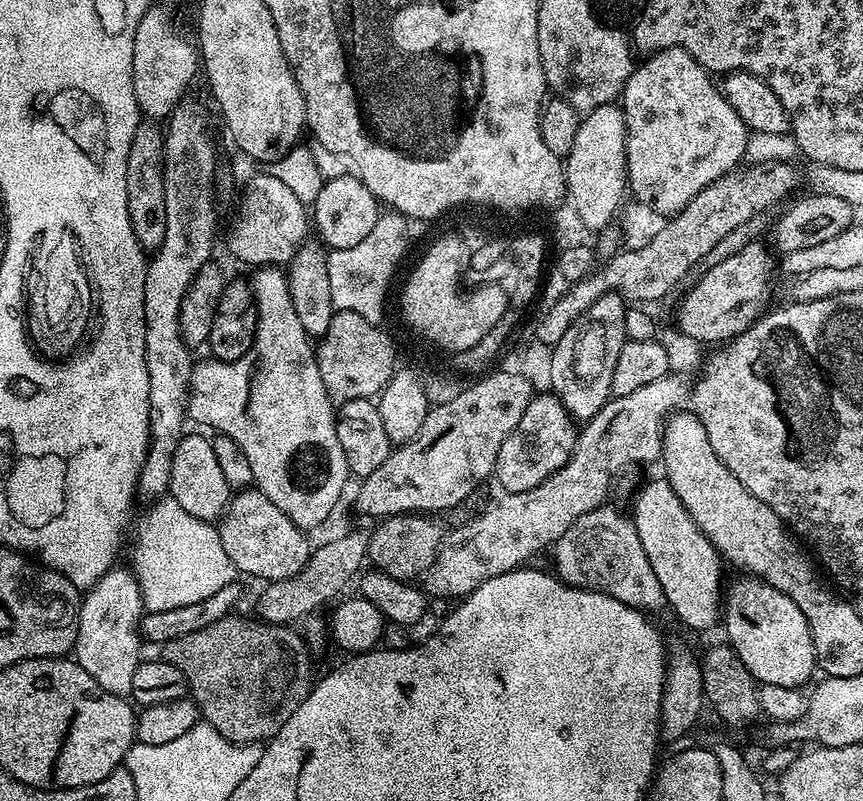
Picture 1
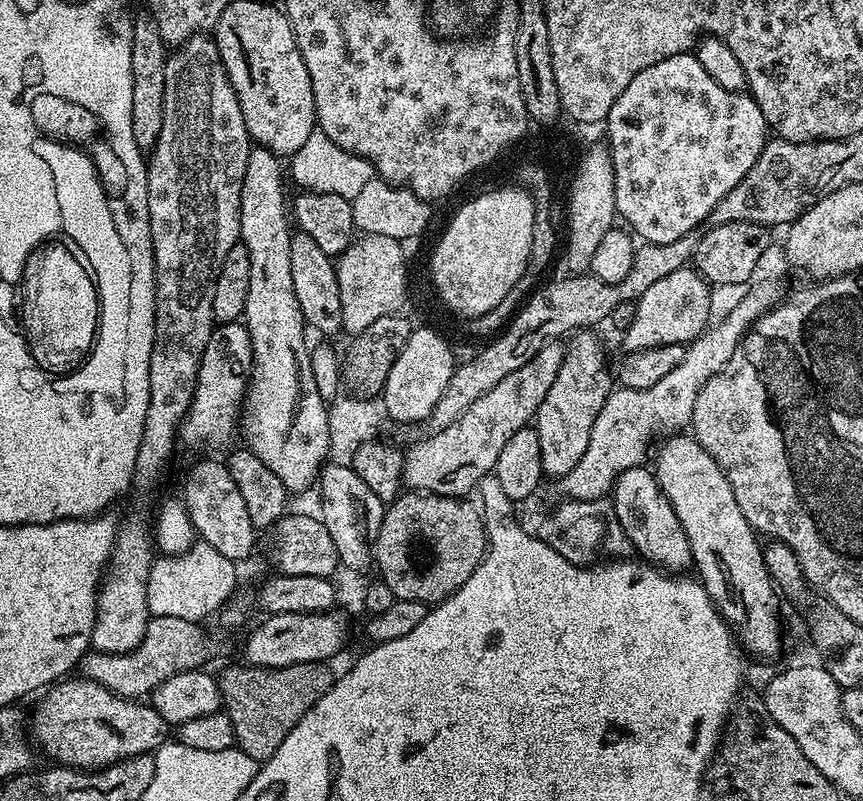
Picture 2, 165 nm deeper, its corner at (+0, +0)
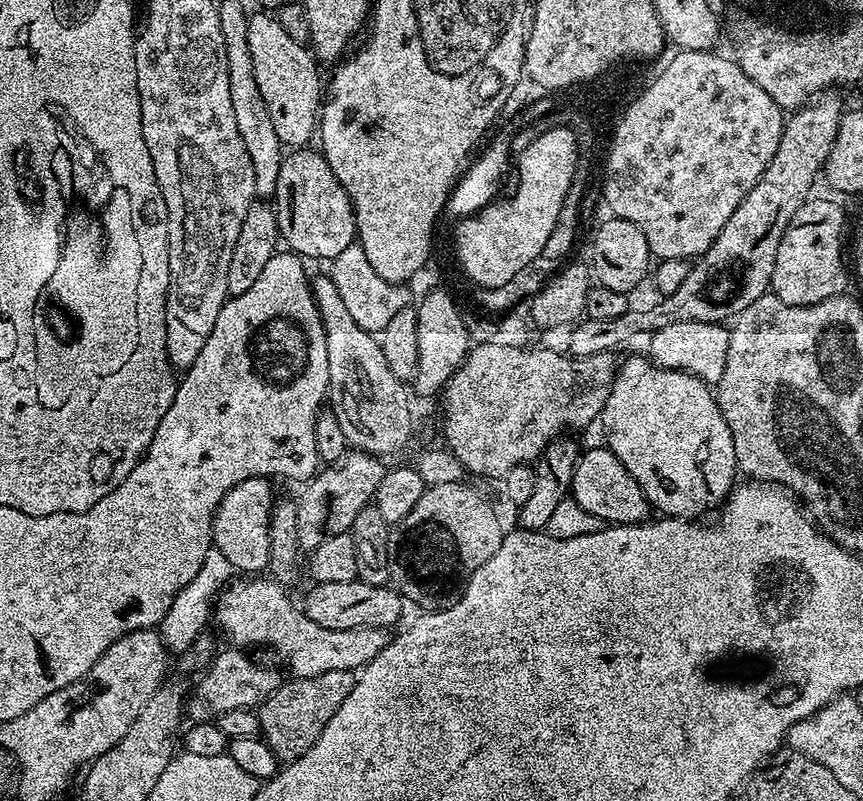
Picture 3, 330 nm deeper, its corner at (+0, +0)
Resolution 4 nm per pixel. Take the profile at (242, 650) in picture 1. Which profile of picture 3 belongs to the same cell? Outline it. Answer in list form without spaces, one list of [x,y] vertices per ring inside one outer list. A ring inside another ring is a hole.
[[[330,670],[326,674],[318,674],[314,678],[285,679],[260,704],[258,715],[260,718],[260,736],[270,746],[272,753],[276,755],[277,761],[287,762],[297,760],[322,734],[326,722],[334,718],[338,706],[346,702],[346,694],[356,684],[356,676],[346,670]]]

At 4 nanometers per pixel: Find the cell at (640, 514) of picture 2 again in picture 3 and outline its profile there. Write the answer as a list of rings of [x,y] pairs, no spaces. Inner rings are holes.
[[[607,446],[588,448],[585,452],[583,449],[577,455],[570,496],[578,506],[596,515],[608,526],[644,522],[650,516],[650,505],[646,494],[642,494],[642,486],[634,482],[630,470],[618,462],[618,458]]]

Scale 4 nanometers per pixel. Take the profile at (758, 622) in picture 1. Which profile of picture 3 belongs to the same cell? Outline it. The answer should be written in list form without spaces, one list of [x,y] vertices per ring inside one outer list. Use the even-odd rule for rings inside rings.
[[[647,355],[632,356],[628,361],[621,363],[616,370],[616,377],[612,383],[610,390],[610,398],[606,398],[606,406],[602,413],[602,425],[604,424],[604,436],[606,446],[618,458],[618,462],[622,462],[622,466],[626,466],[626,470],[630,470],[630,474],[634,478],[634,482],[638,482],[638,486],[642,486],[642,494],[646,494],[649,505],[653,509],[656,508],[661,517],[675,518],[678,520],[696,520],[703,512],[719,509],[724,501],[728,499],[728,495],[732,493],[734,485],[738,480],[738,469],[736,466],[736,455],[734,454],[734,438],[730,434],[730,426],[726,426],[726,418],[722,418],[722,410],[718,406],[713,389],[704,381],[699,380],[697,376],[692,376],[689,372],[678,372],[669,368],[660,368],[652,363]]]

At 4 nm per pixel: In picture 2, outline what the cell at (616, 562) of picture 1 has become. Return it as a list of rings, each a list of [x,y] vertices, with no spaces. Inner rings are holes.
[[[609,497],[594,500],[565,499],[536,529],[540,540],[546,541],[562,558],[581,566],[588,566],[600,559],[623,559],[632,550],[628,535],[622,529]]]

